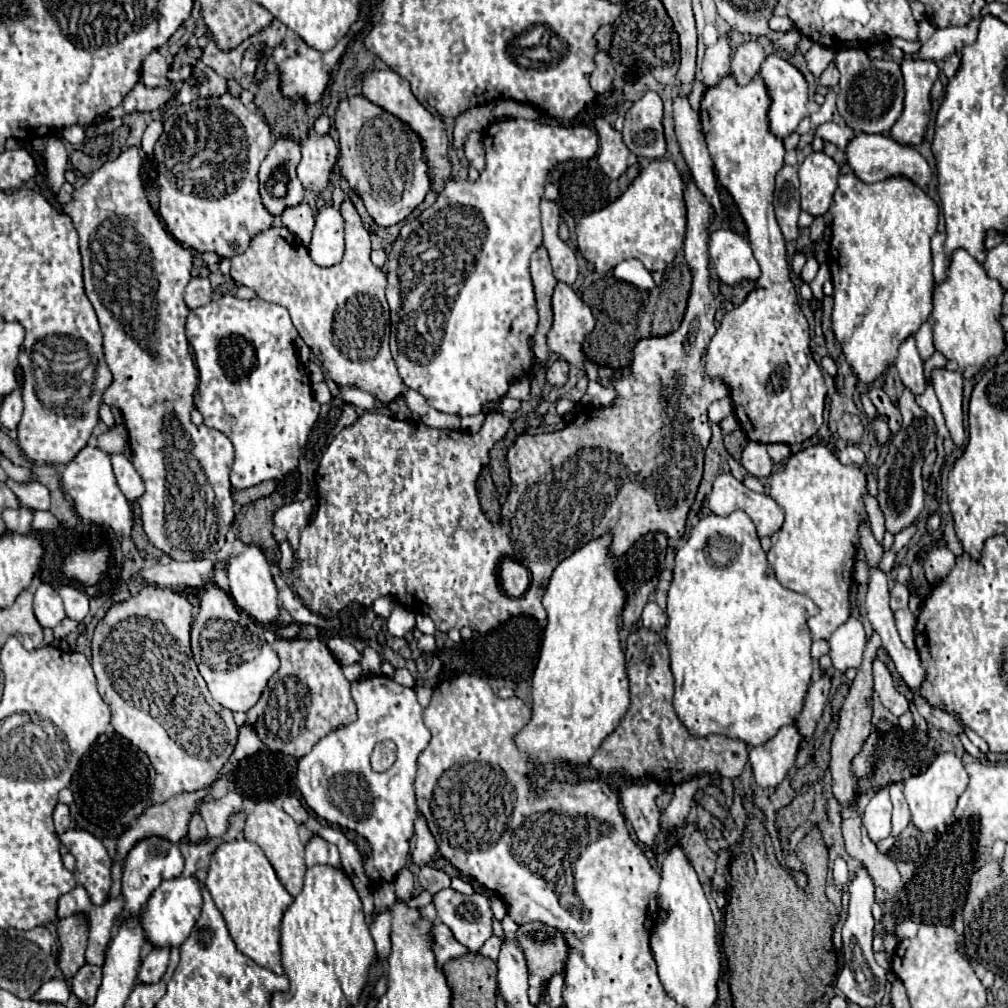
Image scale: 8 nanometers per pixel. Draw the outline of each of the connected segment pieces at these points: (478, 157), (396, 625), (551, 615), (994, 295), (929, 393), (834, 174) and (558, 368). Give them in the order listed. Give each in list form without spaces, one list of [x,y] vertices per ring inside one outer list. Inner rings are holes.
[[[470,132],[466,142],[464,142],[464,154],[470,166],[476,170],[484,168],[484,146],[482,146],[482,134],[480,132]]]
[[[396,604],[386,624],[388,624],[388,632],[392,636],[402,638],[408,630],[414,628],[414,614],[408,614],[408,610],[402,604]]]
[[[604,534],[562,560],[556,566],[542,600],[548,612],[548,626],[544,630],[540,660],[532,676],[534,714],[526,728],[516,734],[516,744],[542,764],[548,776],[554,776],[554,764],[560,760],[566,760],[568,764],[586,764],[630,706],[626,658],[618,634],[620,614],[626,606],[626,592],[618,580],[618,558],[610,554],[610,546],[612,534]]]
[[[956,250],[950,256],[946,268],[946,280],[934,286],[932,296],[932,332],[934,346],[948,360],[958,362],[964,378],[970,378],[988,358],[1002,354],[1004,350],[1004,330],[1000,328],[1000,310],[1002,310],[1004,290],[998,280],[990,278],[984,266],[964,250]]]
[[[926,384],[926,390],[922,394],[916,396],[916,400],[922,404],[922,408],[934,418],[936,426],[938,426],[938,434],[944,438],[950,437],[949,431],[946,428],[946,422],[944,422],[944,416],[942,416],[942,410],[940,410],[940,402],[938,398],[934,396],[934,388],[930,384]]]
[[[812,152],[800,164],[800,206],[804,212],[812,216],[824,216],[830,210],[834,192],[838,188],[838,174],[840,166],[824,152]]]
[[[556,360],[552,366],[546,370],[546,384],[550,386],[564,386],[568,382],[568,362],[566,360]]]

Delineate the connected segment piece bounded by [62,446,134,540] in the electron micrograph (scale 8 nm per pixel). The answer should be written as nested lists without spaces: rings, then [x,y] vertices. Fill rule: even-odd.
[[[92,446],[82,448],[80,454],[66,466],[62,474],[62,490],[72,498],[74,508],[84,524],[108,528],[118,540],[132,536],[132,526],[134,526],[132,508],[116,484],[112,462],[106,452]]]

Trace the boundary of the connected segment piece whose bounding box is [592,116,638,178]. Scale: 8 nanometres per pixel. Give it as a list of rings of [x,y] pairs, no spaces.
[[[598,116],[592,124],[600,136],[600,148],[596,154],[600,170],[608,178],[620,178],[626,168],[637,163],[637,156],[628,150],[622,140],[622,134],[610,122],[606,122],[606,118]]]

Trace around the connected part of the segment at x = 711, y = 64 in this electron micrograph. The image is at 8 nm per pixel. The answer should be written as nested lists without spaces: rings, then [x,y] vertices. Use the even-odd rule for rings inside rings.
[[[720,36],[714,46],[706,48],[704,62],[702,62],[702,82],[704,86],[716,84],[720,78],[724,78],[730,72],[730,60],[732,60],[732,46],[728,36]]]

